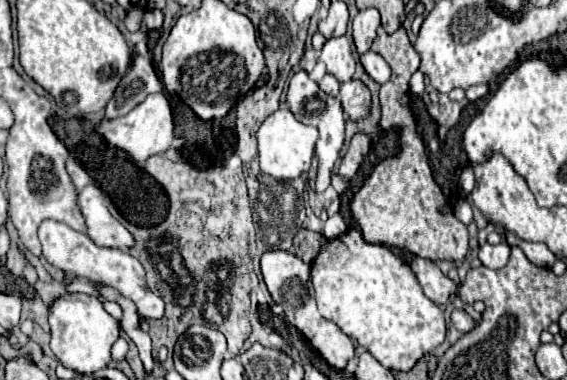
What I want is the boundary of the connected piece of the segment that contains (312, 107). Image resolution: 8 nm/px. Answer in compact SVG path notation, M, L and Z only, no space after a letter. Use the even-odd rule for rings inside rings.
M298 71L294 73L294 77L290 79L290 87L288 87L288 105L294 113L294 117L300 123L312 125L320 131L320 137L316 141L316 157L318 157L318 179L316 179L316 193L322 193L328 185L330 185L330 169L342 149L344 143L344 111L342 105L336 97L330 97L328 93L320 91L320 87L306 75L306 71Z

